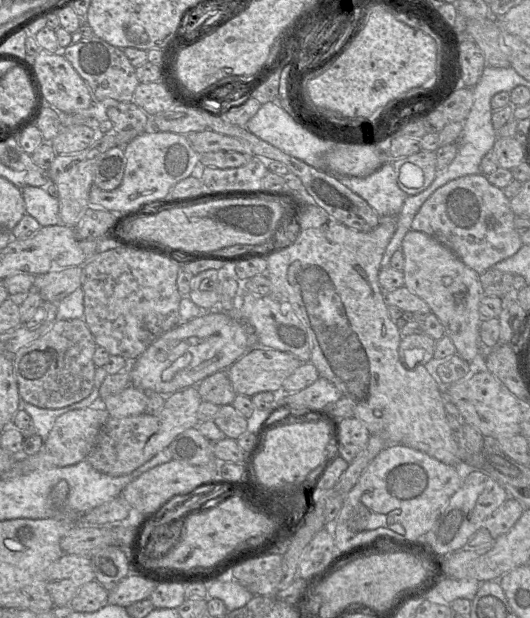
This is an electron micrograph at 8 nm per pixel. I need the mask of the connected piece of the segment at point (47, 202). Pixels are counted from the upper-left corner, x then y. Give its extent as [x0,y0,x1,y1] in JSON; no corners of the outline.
[21,185,62,227]

